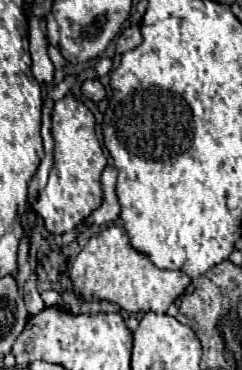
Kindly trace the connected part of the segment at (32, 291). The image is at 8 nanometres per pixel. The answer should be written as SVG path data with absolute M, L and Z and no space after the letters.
M33 272L31 278L25 282L23 294L25 294L25 306L27 306L27 310L29 310L29 316L35 316L35 314L39 314L39 312L45 308L43 300L39 298L39 292L37 292L37 274L35 274L35 272Z

